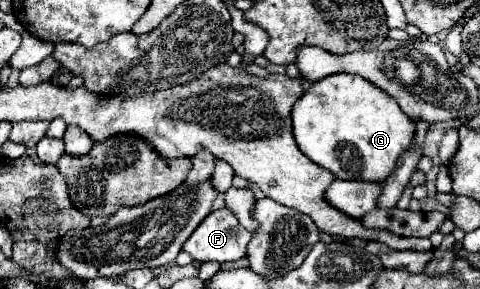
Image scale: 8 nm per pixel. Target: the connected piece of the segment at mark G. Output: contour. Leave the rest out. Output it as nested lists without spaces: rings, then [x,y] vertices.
[[[335,74],[313,82],[293,106],[291,116],[299,150],[341,180],[383,182],[415,134],[413,120],[399,104],[357,74]]]

